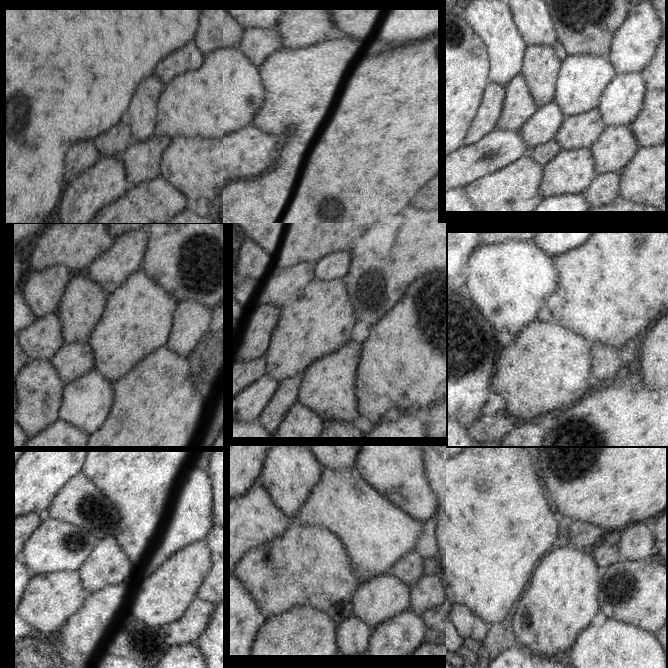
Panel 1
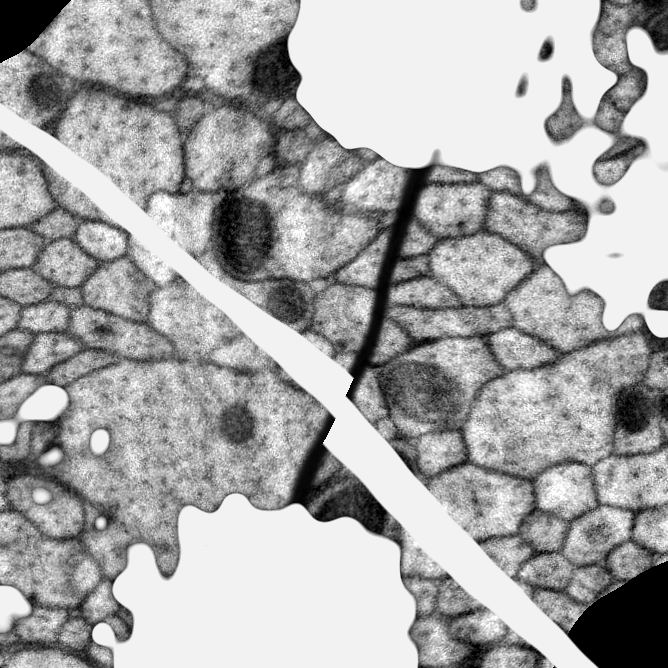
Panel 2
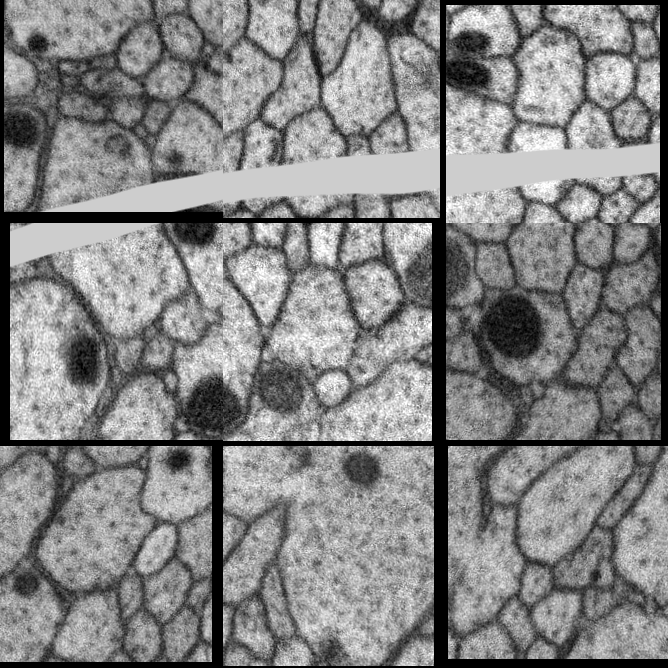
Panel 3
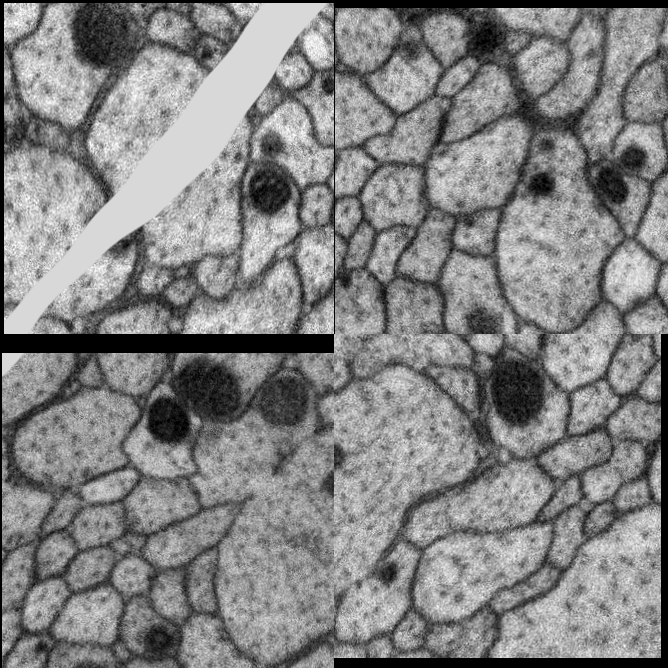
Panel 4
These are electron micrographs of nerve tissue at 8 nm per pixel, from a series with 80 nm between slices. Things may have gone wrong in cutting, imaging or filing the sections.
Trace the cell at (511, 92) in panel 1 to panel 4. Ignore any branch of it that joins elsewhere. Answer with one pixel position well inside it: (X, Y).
(169, 595)

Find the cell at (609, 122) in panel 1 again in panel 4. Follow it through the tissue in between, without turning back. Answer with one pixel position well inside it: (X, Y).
(50, 594)

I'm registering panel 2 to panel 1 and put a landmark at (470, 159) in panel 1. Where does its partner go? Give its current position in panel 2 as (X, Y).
(129, 341)

